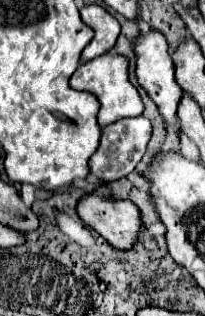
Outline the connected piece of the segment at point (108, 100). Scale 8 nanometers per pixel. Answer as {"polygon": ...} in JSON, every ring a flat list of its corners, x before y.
{"polygon":[[108,52,102,54,82,66,78,66,76,74,70,78,70,86,74,90,82,90,82,92,90,92,98,98,100,102,100,114,98,114,98,126,104,128,108,124,114,124,122,118,128,116,140,116,144,110,144,104,136,92,136,88,130,84,128,80,128,60,120,54]]}

